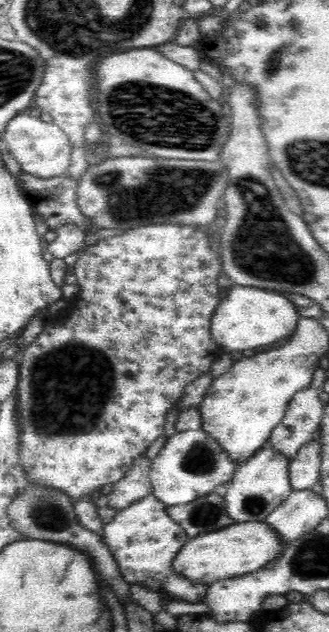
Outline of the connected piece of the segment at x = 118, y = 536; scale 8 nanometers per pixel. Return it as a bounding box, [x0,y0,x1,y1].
[101,494,208,603]

